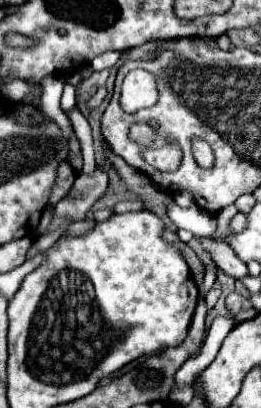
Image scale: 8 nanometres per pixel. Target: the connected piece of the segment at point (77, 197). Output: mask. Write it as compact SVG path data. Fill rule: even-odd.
M100 169L94 171L94 175L78 175L69 193L54 205L54 221L50 225L50 231L54 231L64 217L70 217L74 221L80 221L86 217L86 213L92 209L96 199L104 195L108 187L108 177Z

